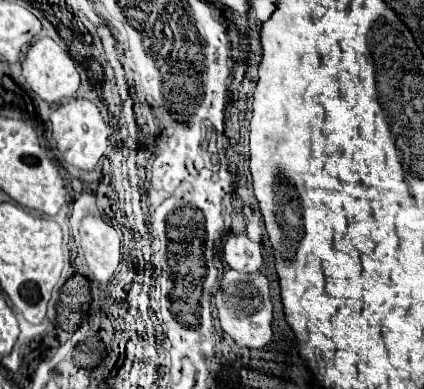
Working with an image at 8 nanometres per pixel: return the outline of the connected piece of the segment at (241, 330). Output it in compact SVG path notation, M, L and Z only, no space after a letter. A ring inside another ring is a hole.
M228 271L222 277L222 283L218 287L218 293L214 295L216 309L218 309L218 319L222 329L236 341L240 347L248 349L262 349L264 345L270 343L272 339L272 301L270 301L270 285L268 277L264 273L238 273L238 271Z

